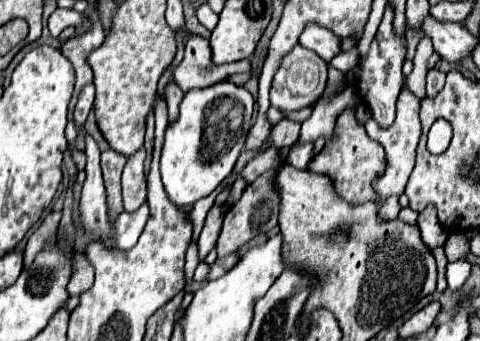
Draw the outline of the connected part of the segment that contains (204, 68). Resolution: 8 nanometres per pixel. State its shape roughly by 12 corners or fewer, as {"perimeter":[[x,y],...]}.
{"perimeter":[[189,35],[173,75],[181,91],[205,89],[251,71],[247,59],[211,61],[207,39]]}

